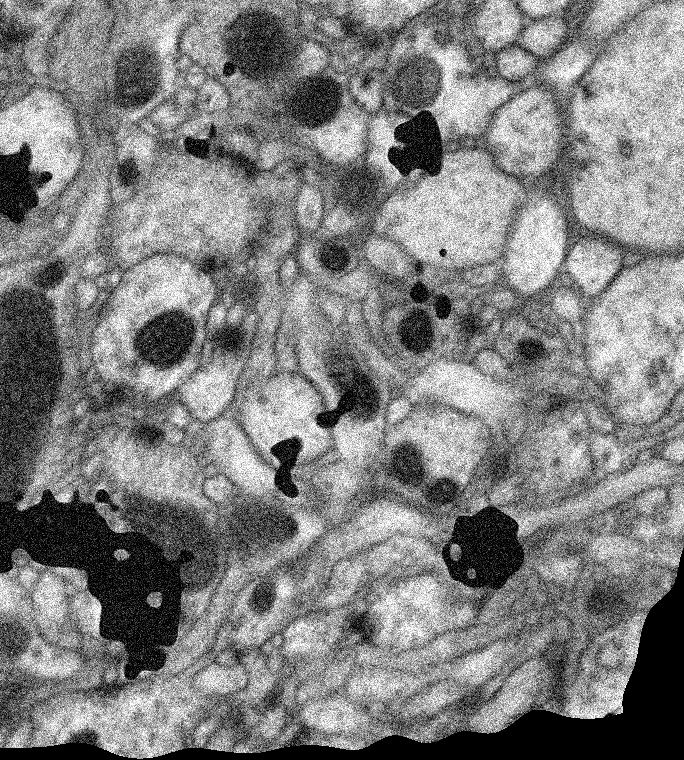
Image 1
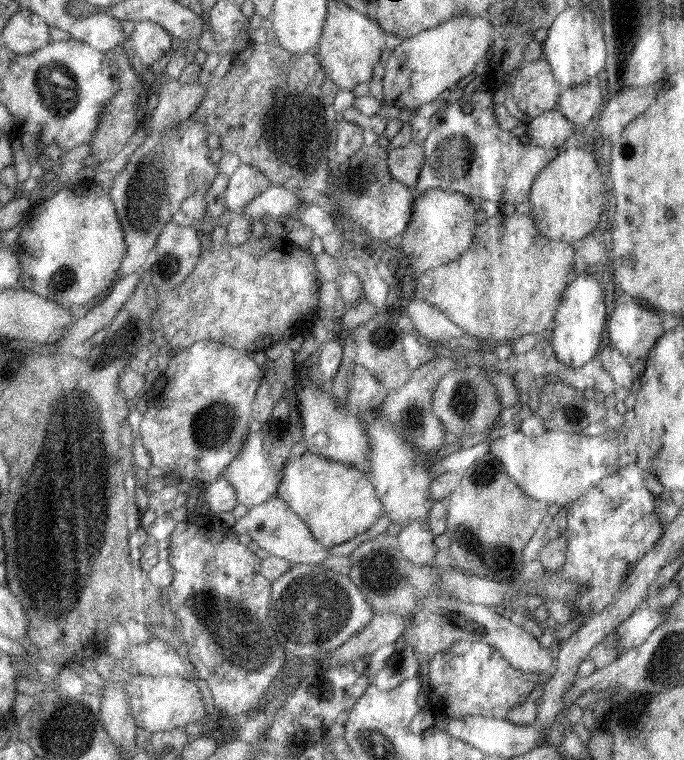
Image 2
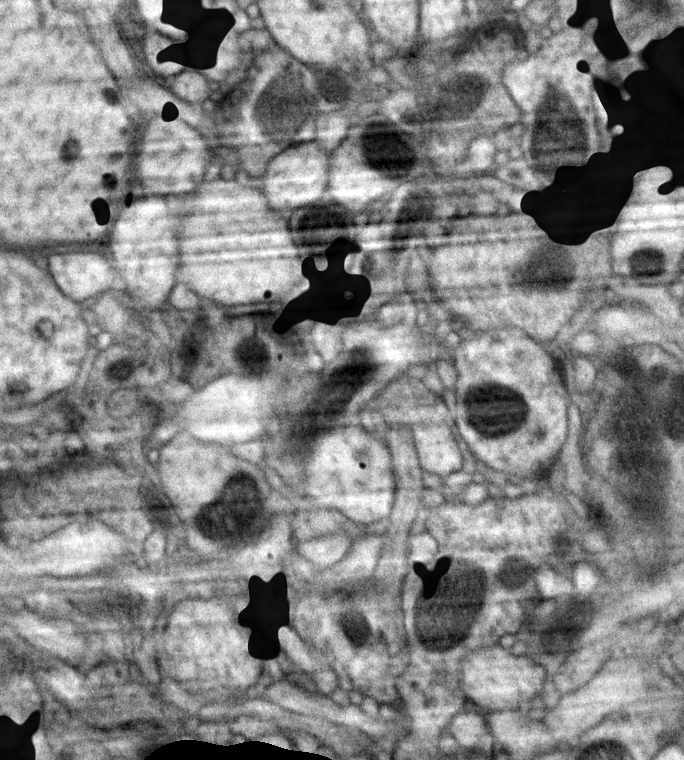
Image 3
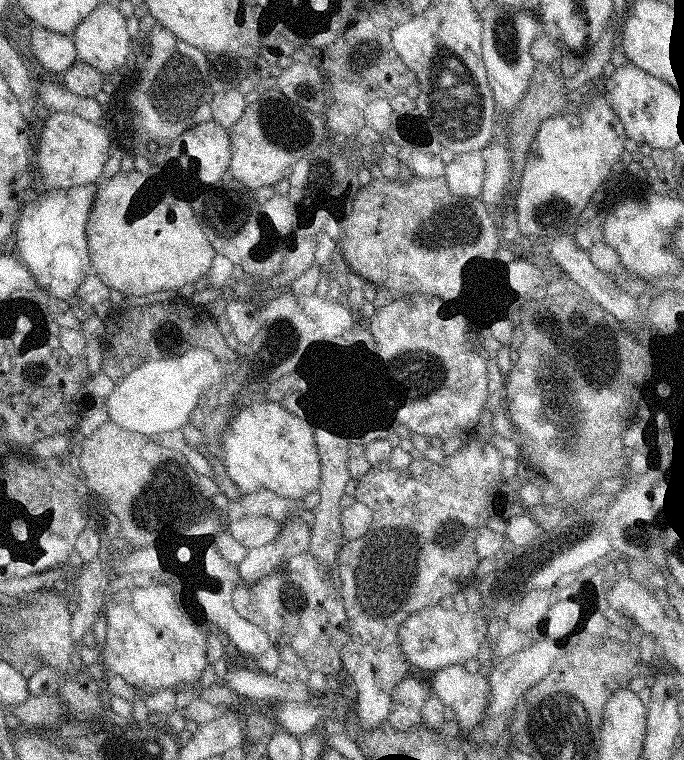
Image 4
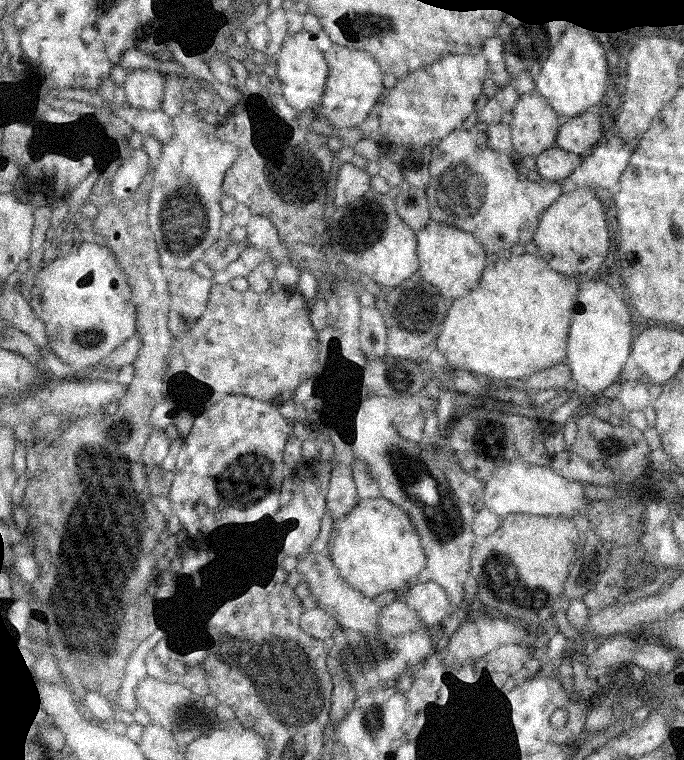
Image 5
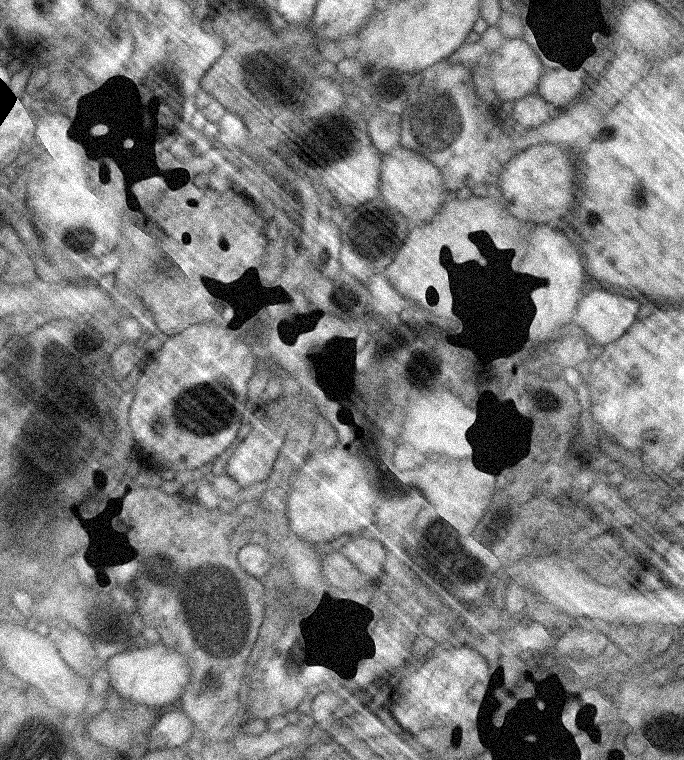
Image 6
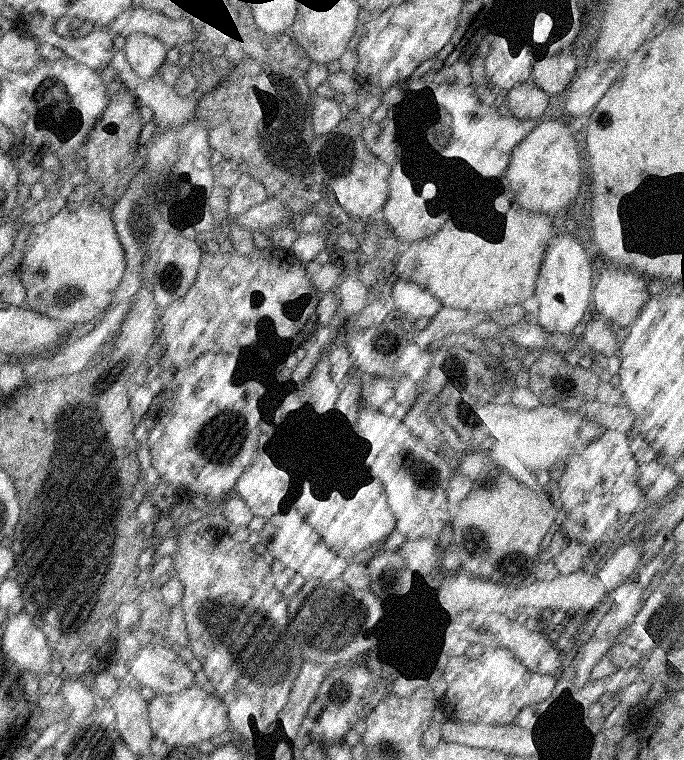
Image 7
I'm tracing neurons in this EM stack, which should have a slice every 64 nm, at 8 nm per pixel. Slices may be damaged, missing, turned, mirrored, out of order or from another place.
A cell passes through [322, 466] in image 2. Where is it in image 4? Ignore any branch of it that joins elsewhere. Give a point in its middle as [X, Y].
[262, 447]

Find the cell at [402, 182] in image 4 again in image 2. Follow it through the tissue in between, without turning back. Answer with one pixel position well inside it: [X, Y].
[254, 296]

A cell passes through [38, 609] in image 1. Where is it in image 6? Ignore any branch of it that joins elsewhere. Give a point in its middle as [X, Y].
[76, 649]

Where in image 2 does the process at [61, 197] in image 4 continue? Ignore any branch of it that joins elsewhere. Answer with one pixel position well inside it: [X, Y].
[580, 316]

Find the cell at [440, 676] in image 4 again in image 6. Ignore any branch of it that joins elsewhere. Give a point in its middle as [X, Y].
[113, 730]

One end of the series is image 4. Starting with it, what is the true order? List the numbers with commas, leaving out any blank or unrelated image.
4, 3, 6, 5, 1, 7, 2

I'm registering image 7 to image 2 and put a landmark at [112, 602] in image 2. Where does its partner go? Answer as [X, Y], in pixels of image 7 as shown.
[126, 618]

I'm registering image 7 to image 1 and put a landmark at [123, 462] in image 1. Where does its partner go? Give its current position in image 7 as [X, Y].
[191, 564]

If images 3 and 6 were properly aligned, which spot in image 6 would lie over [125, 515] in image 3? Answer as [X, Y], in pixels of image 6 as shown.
[520, 545]

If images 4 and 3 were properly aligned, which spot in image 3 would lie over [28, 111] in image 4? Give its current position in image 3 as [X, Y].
[136, 112]

